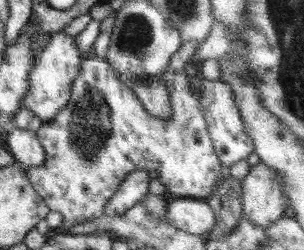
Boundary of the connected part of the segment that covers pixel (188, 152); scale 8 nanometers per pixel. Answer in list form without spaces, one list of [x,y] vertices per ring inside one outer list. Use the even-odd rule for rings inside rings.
[[[185,42],[171,56],[167,69],[159,76],[162,79],[169,104],[171,117],[159,119],[145,111],[145,107],[135,96],[135,93],[123,86],[117,72],[97,56],[86,55],[80,65],[79,75],[71,85],[70,100],[59,114],[42,124],[36,130],[39,142],[45,149],[45,160],[41,166],[30,166],[27,175],[35,193],[46,202],[50,210],[58,210],[63,217],[59,226],[60,231],[73,228],[82,222],[94,220],[104,215],[105,205],[117,193],[119,186],[133,170],[159,172],[159,180],[165,186],[166,192],[178,197],[192,197],[206,200],[217,188],[221,181],[222,165],[214,154],[210,134],[207,132],[207,120],[203,108],[199,107],[198,96],[189,82],[186,67],[193,62],[201,43]]]

